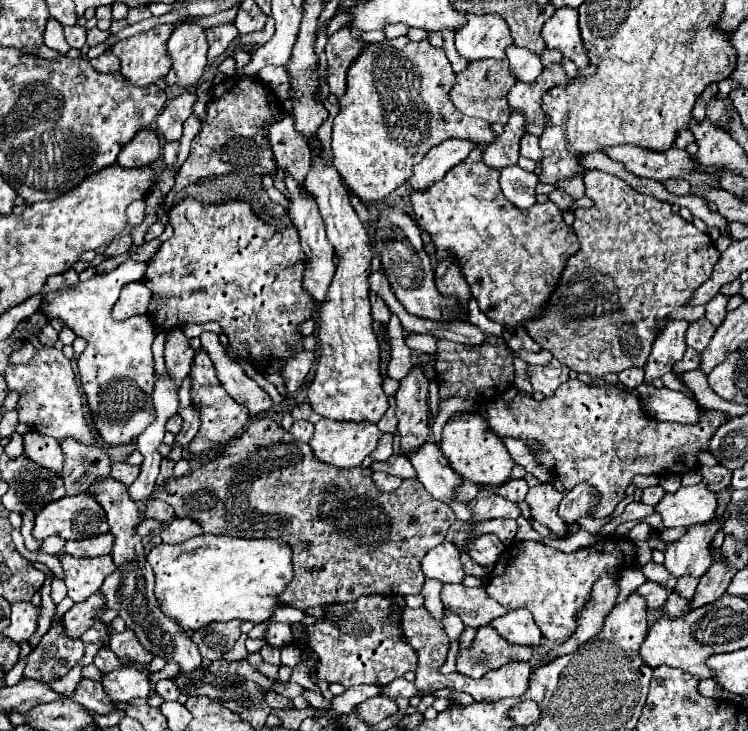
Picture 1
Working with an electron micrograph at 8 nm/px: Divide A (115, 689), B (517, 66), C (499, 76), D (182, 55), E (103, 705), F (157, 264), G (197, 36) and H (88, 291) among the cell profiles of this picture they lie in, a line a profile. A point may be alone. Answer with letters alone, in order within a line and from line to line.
A
B
C
D G
E
F
H

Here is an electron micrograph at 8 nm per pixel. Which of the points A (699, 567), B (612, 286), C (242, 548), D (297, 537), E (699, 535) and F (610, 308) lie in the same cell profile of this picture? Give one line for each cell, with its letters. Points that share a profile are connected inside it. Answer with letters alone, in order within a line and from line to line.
A E
B F
C
D

